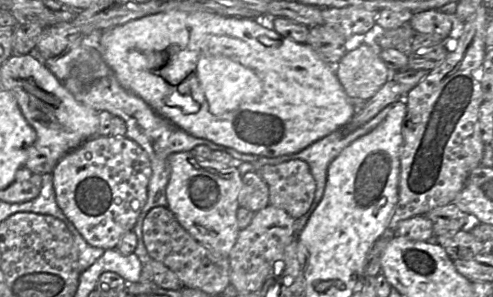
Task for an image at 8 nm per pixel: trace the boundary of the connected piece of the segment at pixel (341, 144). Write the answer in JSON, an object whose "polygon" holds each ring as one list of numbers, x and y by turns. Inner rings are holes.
{"polygon":[[392,105,386,106,373,119,350,133,342,132,342,129,339,129,298,153,279,157,257,157,257,161,252,162,265,166,298,159,305,161,309,165,311,174,316,182,315,197,308,212,296,220,295,236,297,232,302,232,323,197,329,164,353,141,376,128,386,118,391,107]]}

